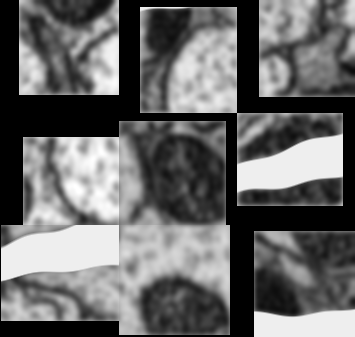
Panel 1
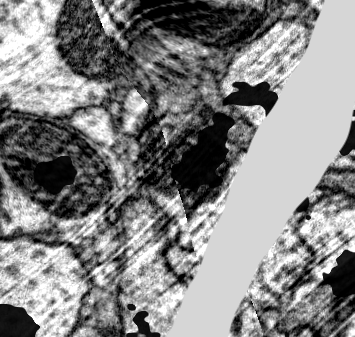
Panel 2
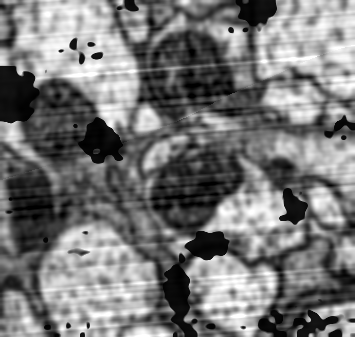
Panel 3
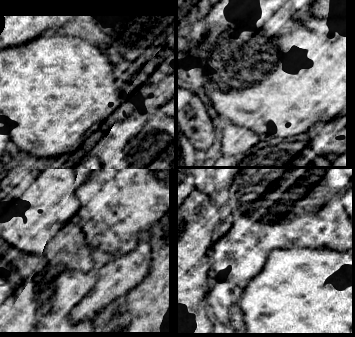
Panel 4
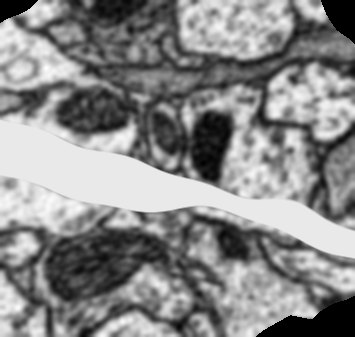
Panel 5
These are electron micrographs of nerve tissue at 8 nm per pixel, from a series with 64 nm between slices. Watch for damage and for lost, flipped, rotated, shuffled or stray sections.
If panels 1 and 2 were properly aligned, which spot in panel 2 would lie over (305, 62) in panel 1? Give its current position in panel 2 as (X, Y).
(313, 295)

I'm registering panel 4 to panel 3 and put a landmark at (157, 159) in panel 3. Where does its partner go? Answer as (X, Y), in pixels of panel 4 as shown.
(183, 112)

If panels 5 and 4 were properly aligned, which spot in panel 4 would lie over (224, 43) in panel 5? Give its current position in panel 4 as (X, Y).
(82, 117)

